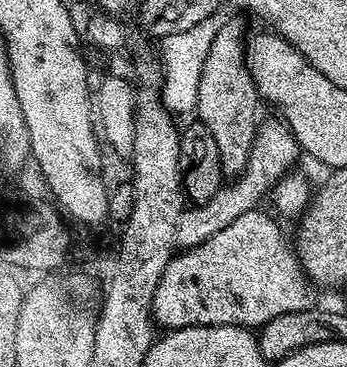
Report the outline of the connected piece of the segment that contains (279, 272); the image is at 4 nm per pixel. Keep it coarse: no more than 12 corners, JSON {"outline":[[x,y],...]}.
{"outline":[[246,211],[172,256],[160,330],[312,308],[272,214]]}

